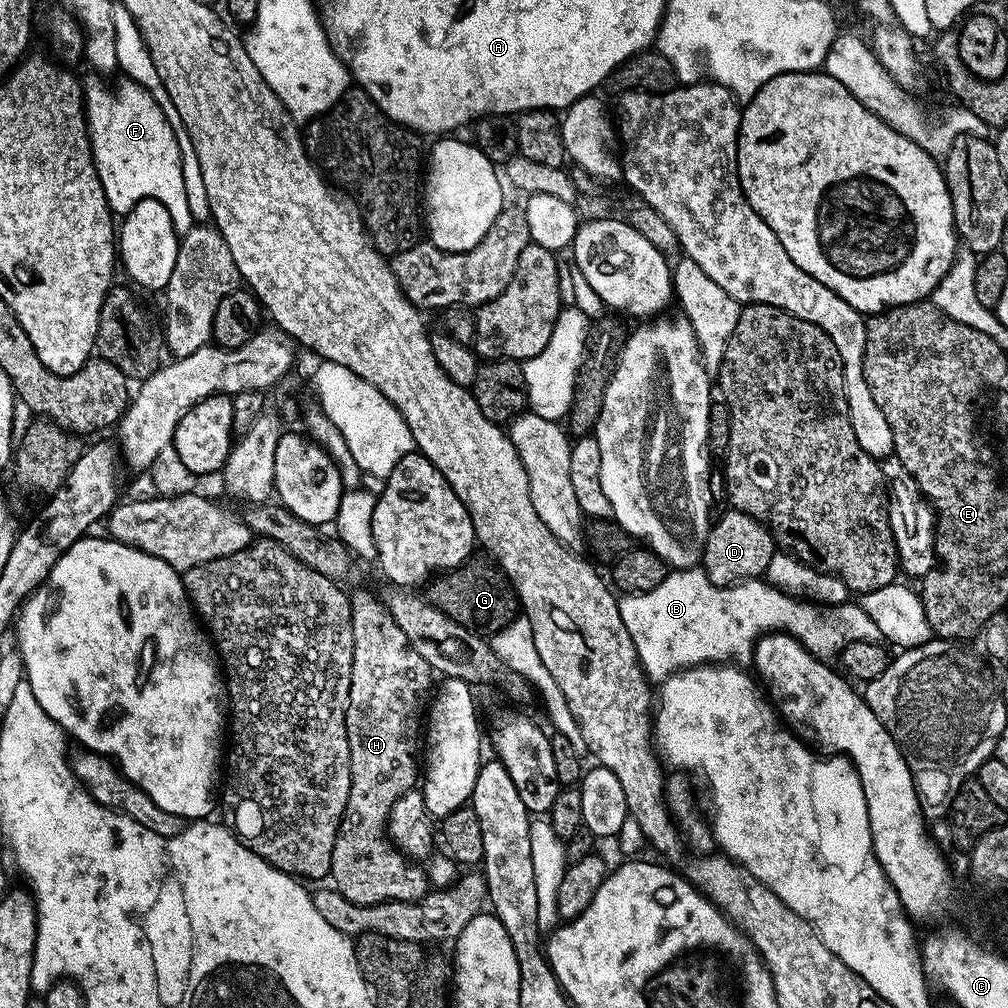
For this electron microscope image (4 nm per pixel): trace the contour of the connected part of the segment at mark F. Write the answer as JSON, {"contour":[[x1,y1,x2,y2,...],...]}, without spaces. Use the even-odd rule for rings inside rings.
{"contour":[[127,78,121,81,113,92,100,84,92,84,87,85,84,94,92,161,96,163,108,204,113,213,125,214,143,199,157,199,170,212,176,231,189,232,194,221,190,206,186,206,186,182,182,178,177,129,149,89]]}

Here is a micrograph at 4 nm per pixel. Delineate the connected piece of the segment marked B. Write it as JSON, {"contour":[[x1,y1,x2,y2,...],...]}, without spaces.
{"contour":[[700,566,669,571,664,580,654,586,654,590,621,595,618,603,622,622,626,622,626,630,630,632,630,638,636,647,640,666,644,669,644,675,652,682,663,682,672,673,682,668,695,668,697,664,731,662,736,666,751,665,752,649,756,641,770,632,787,632,789,636,799,640,811,656,832,658,844,647,849,635,848,628,853,628,856,631,853,633,856,634,863,633,860,632,863,628,872,628,870,618,862,611,859,603,838,604,826,611,828,613,819,612,814,608,815,605,781,592,768,583,767,579,753,578,742,580,738,584,715,584,710,582]]}

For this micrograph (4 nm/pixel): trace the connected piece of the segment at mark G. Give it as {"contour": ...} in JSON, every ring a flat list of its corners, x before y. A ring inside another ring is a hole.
{"contour":[[484,554,473,555,457,568,433,575,427,581,426,595,428,602,442,610,442,614,454,618,454,622,464,628,478,630,485,638,505,628,518,608,516,589,512,587,508,575,495,560]]}

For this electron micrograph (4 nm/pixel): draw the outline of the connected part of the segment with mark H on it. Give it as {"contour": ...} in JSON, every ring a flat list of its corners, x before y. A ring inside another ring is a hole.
{"contour":[[352,592,350,596,352,602,352,629,354,630,354,666,352,667,352,677,350,678,350,694,348,695,348,709,346,710,346,734,350,742,350,766,352,767,352,785,350,786,350,798,346,802,346,810,342,822,338,826,338,834,334,838,334,850,332,851,332,871,330,873,331,887,355,904,381,904,391,900,401,900,402,902,421,901,430,891,430,881,428,873,419,863,413,862,399,848,393,846,389,841,388,815,391,808,406,793,415,789,418,784,418,760,416,755,422,752,422,721,426,716,426,705,430,700,430,693,434,688,434,673,431,666,410,646,406,634,402,634,402,629,396,625,390,610,384,605,383,599,372,592]]}

